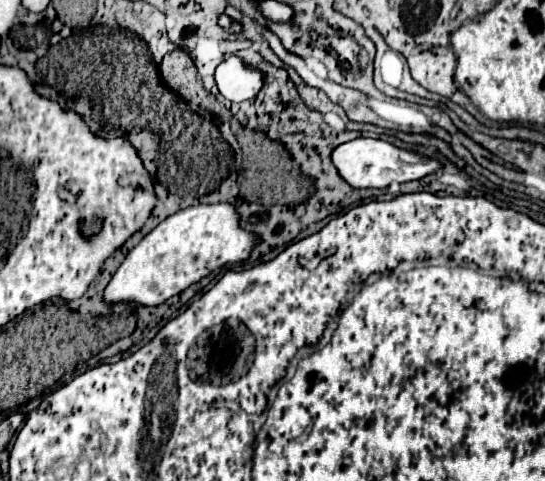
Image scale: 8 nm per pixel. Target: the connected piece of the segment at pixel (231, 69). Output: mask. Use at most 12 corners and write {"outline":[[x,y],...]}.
{"outline":[[239,56],[217,66],[215,80],[227,100],[257,96],[265,74]]}

